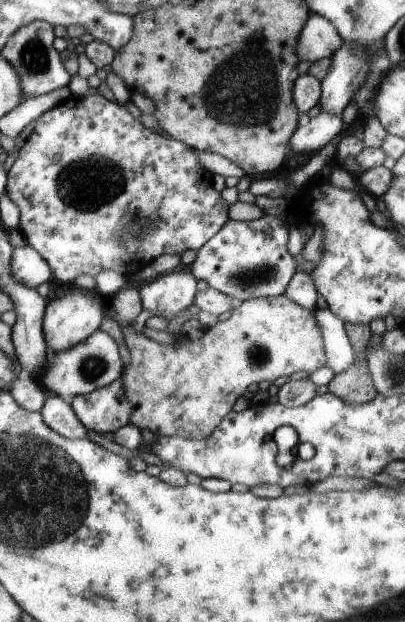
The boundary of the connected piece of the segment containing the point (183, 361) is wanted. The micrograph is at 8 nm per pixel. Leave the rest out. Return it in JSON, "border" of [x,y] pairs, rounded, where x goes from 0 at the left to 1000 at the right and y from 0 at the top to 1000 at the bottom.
{"border":[[[701,473],[607,482],[585,497],[573,497],[570,508],[556,516],[501,527],[491,543],[469,545],[454,537],[437,537],[427,553],[390,551],[338,535],[314,513],[281,514],[294,516],[304,551],[319,563],[319,587],[294,609],[304,619],[304,635],[326,658],[321,680],[346,691],[365,690],[383,701],[506,707],[620,616],[674,614],[684,606],[709,606],[728,596],[758,596],[765,603],[805,585],[800,545],[775,498],[751,497]]]}

